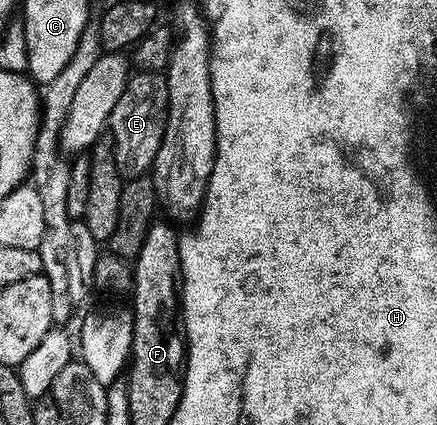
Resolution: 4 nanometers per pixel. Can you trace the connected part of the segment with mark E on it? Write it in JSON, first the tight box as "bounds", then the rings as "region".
{"bounds":[108,71,168,178],"region":[[[137,71],[129,75],[126,90],[122,90],[122,98],[118,98],[118,106],[108,119],[108,128],[112,138],[112,153],[121,176],[131,178],[145,175],[151,169],[154,158],[158,154],[158,146],[162,146],[162,134],[166,130],[168,117],[168,78],[164,72]]]}

